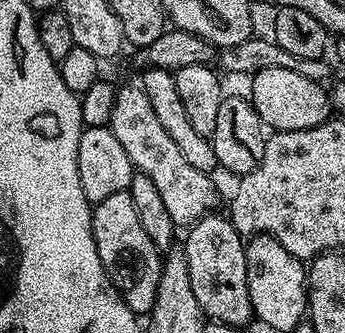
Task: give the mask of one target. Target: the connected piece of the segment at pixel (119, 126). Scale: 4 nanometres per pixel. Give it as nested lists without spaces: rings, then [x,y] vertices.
[[[133,83],[116,90],[107,127],[115,139],[123,143],[123,151],[127,151],[127,159],[131,159],[134,170],[147,175],[151,183],[155,183],[174,226],[193,225],[216,206],[213,205],[217,201],[217,189],[212,181],[214,178],[203,171],[195,171],[195,167],[191,167],[191,163],[179,155],[179,147],[175,147],[165,128],[160,125],[159,118],[151,108],[151,99],[147,99],[140,84]]]

